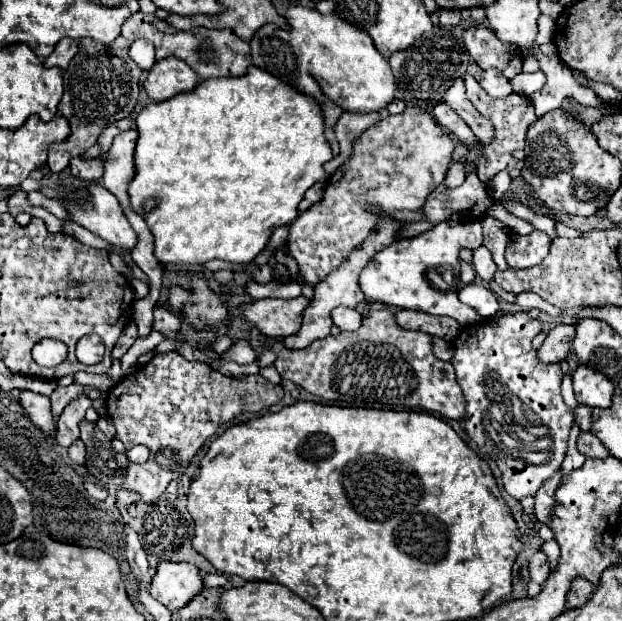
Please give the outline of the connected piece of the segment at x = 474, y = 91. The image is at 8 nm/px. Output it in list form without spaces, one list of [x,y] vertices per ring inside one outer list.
[[[470,74],[464,76],[464,83],[466,87],[466,94],[472,105],[492,121],[492,125],[496,127],[496,137],[492,141],[492,145],[486,145],[482,147],[484,149],[484,155],[478,155],[474,149],[470,149],[468,153],[468,163],[472,165],[472,169],[476,169],[478,177],[484,181],[484,179],[492,179],[498,171],[508,171],[512,177],[520,175],[520,169],[522,169],[522,161],[516,161],[512,157],[512,151],[514,149],[524,149],[524,139],[526,139],[526,131],[528,127],[536,121],[536,115],[534,115],[534,105],[530,103],[528,97],[520,97],[518,93],[514,93],[514,97],[508,97],[508,99],[492,99],[482,87],[480,83],[472,77]]]

